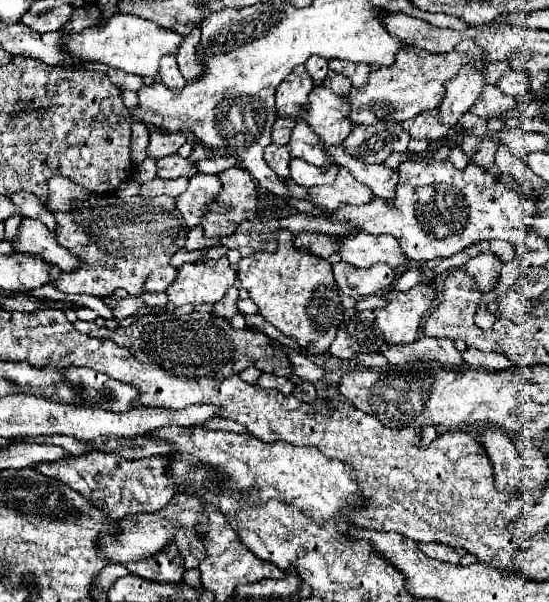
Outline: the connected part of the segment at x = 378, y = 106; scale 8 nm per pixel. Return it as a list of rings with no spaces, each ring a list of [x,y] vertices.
[[[463,40],[453,52],[447,54],[429,54],[421,48],[403,48],[397,52],[397,60],[391,68],[379,68],[369,74],[369,82],[365,86],[351,86],[349,94],[345,96],[349,102],[349,120],[359,124],[377,124],[381,120],[407,120],[413,118],[425,110],[433,110],[443,100],[445,82],[457,76],[465,64],[475,62],[477,66],[485,66],[483,54],[471,40]]]

